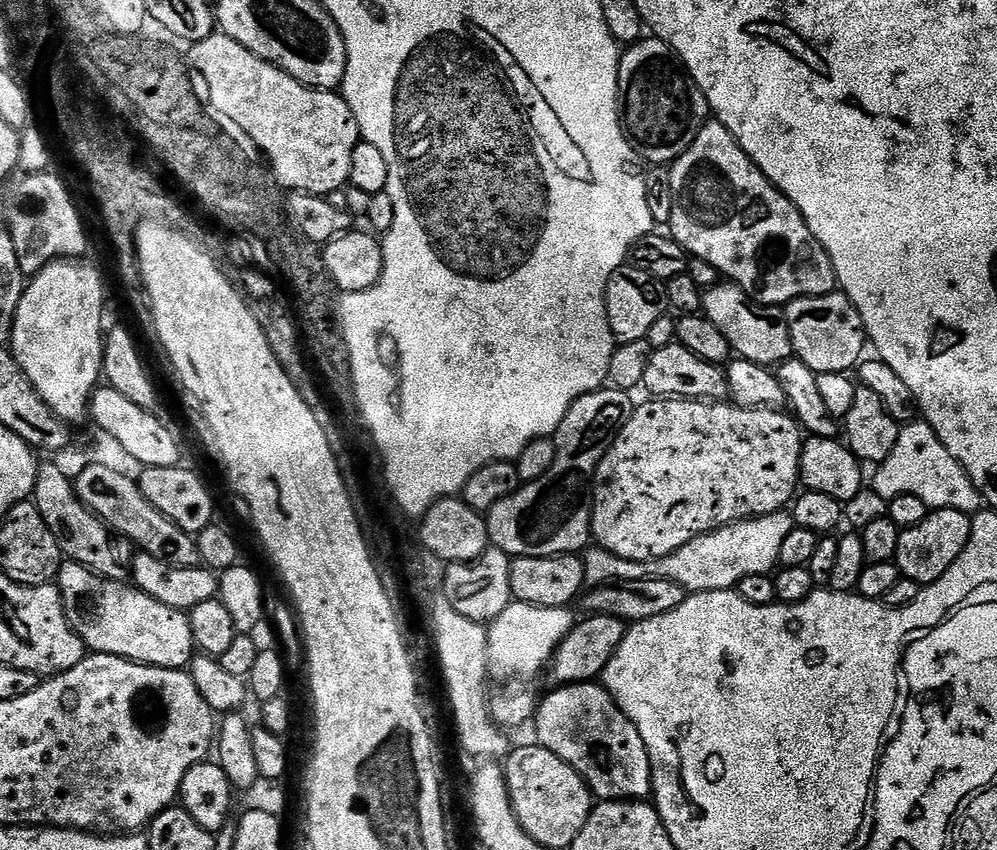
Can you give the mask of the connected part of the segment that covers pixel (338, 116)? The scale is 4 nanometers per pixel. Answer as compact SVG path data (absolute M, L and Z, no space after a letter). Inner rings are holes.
M223 34L210 35L204 41L193 43L187 50L186 60L191 71L200 72L208 87L207 103L210 108L212 103L211 111L217 117L225 116L234 127L241 128L268 155L272 163L271 175L281 189L305 192L307 196L326 197L331 191L343 189L349 183L350 162L362 137L358 122L339 91L307 88L270 62L246 50L246 46L234 42L234 38Z

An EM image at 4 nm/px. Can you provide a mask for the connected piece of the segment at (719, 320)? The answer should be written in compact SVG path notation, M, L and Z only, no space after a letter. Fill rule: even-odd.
M721 282L704 292L702 314L726 338L729 349L739 359L772 368L784 360L793 359L790 330L784 317L784 308L770 304L759 304L737 284Z

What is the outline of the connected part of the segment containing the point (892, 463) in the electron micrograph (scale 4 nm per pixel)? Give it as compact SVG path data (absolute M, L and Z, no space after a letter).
M917 418L912 423L901 427L898 442L894 442L894 450L890 450L890 458L883 460L875 469L875 472L876 477L873 480L871 477L870 488L887 501L892 501L900 495L913 495L920 498L929 510L949 508L950 510L958 510L969 514L981 511L980 492L974 486L974 482L970 482L964 467L950 455L950 450L946 450L946 446L942 446L938 434L934 434L934 430L929 424L924 423L923 419Z

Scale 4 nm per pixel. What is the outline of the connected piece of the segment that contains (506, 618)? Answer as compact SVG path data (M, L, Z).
M513 602L498 614L498 618L487 625L488 630L488 667L491 675L513 676L516 680L532 680L536 675L543 673L547 669L552 656L556 653L556 648L570 634L574 627L571 607L567 608L543 608L533 604L521 604Z

